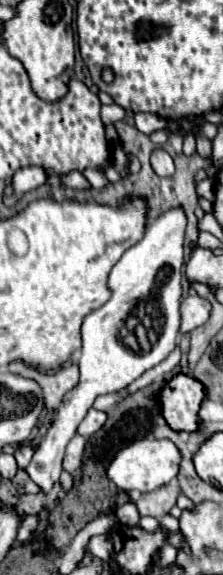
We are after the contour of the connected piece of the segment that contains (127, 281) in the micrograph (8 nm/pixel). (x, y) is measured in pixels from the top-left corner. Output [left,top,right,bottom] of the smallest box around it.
[26,206,186,492]

